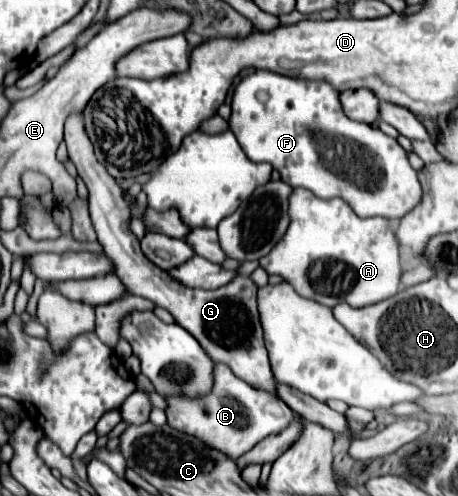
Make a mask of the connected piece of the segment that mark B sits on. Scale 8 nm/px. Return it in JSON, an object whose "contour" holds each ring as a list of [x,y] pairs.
{"contour":[[[220,362],[214,364],[214,388],[208,394],[200,398],[186,398],[184,394],[166,398],[168,426],[202,440],[206,446],[212,446],[234,460],[252,450],[262,438],[280,434],[286,426],[290,426],[294,416],[296,414],[290,406],[286,406],[278,396],[250,386]]]}

